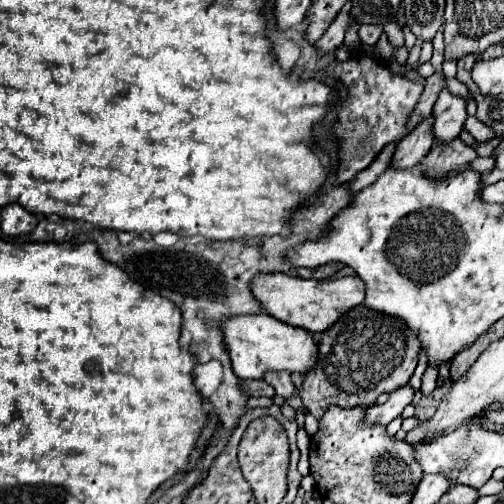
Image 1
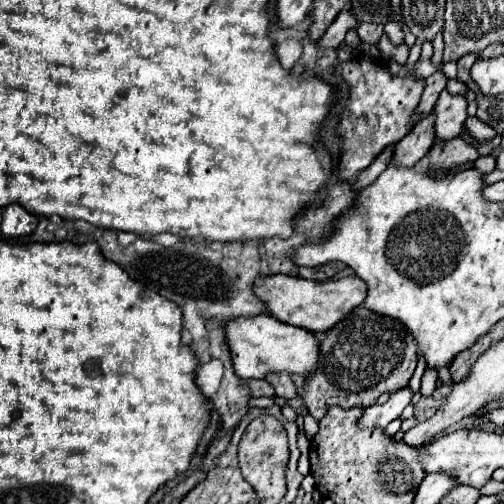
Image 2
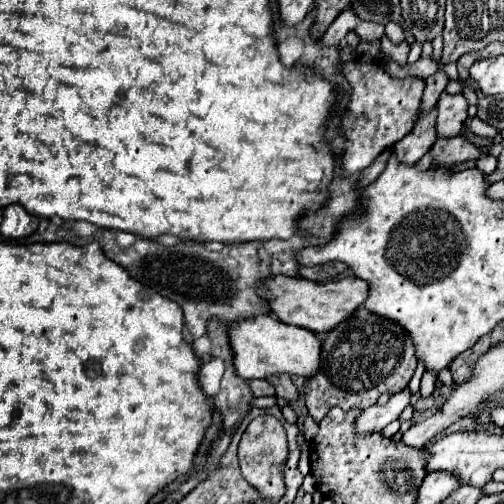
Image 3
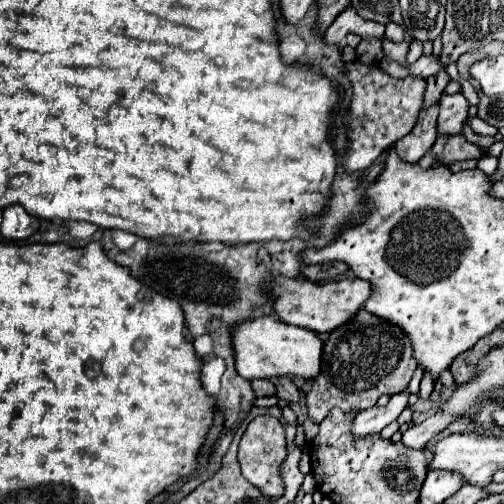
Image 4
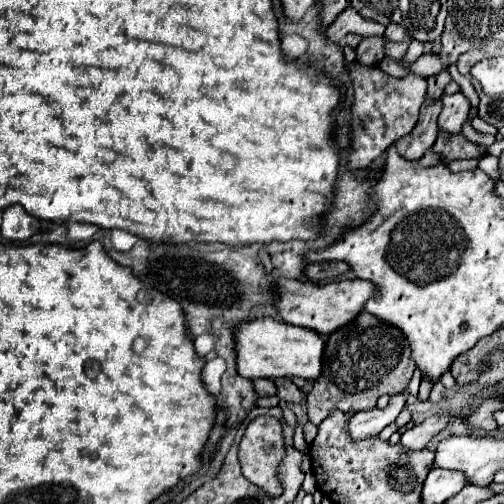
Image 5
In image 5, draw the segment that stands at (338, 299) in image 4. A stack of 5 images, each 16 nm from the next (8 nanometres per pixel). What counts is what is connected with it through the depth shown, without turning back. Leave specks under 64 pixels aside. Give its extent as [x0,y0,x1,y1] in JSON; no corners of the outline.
[280,280,378,336]

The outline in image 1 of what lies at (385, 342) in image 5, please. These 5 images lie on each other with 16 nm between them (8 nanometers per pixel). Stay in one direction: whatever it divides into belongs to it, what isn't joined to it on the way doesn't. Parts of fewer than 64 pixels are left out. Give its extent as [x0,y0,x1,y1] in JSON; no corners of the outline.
[298,304,420,420]

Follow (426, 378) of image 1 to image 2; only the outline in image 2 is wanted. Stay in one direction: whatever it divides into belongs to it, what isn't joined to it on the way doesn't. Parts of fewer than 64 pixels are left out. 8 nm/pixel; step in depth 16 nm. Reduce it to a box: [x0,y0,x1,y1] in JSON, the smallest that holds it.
[420,372,438,396]

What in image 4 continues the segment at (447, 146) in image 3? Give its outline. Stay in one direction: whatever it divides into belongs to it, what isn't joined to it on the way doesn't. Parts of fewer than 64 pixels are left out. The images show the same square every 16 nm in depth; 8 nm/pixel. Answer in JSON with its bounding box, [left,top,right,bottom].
[432,134,484,166]

